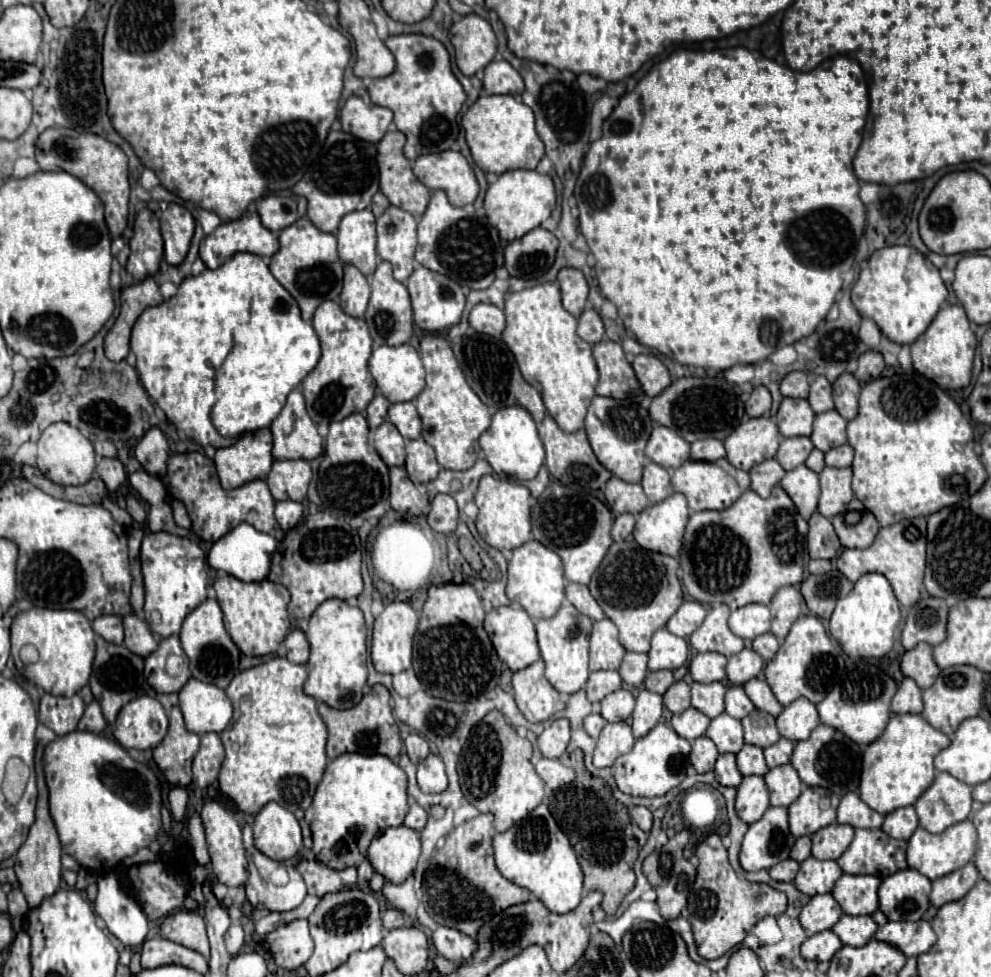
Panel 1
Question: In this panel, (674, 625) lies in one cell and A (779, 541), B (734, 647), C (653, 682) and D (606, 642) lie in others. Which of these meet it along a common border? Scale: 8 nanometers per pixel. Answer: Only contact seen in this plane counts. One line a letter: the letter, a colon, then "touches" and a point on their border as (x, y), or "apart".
A: touches (698, 601)
B: touches (700, 623)
C: apart
D: apart

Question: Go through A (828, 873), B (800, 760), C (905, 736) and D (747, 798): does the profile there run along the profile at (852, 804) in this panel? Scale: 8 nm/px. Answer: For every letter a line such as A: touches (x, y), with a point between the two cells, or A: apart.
A: apart
B: touches (848, 792)
C: touches (868, 805)
D: apart

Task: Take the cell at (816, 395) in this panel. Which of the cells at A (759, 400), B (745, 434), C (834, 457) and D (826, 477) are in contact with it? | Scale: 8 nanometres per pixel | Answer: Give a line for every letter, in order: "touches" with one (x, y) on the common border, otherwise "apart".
A: apart
B: apart
C: apart
D: apart

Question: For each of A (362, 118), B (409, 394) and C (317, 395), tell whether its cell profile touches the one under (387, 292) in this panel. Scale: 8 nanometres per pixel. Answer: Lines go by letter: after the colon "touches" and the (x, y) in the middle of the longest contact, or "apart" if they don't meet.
A: apart
B: touches (390, 345)
C: touches (368, 331)

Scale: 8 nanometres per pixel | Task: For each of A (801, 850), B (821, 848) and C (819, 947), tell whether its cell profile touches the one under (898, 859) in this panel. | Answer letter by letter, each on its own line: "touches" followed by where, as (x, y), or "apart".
A: apart
B: touches (847, 846)
C: apart

